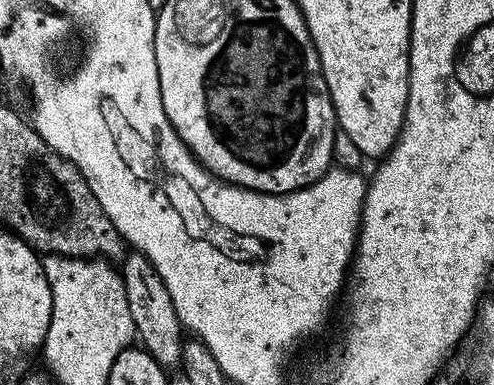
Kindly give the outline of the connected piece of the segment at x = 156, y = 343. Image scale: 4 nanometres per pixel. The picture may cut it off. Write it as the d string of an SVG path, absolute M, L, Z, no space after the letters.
M129 252L122 261L120 274L125 281L125 291L128 293L128 305L132 309L134 330L141 346L149 352L158 365L164 369L177 368L184 359L184 344L182 335L184 328L179 321L175 305L172 304L171 294L162 278L155 271L142 252Z

